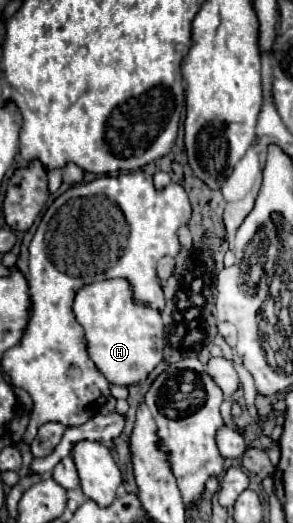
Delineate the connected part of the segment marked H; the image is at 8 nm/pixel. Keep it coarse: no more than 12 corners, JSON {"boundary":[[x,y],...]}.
{"boundary":[[129,280],[83,286],[73,312],[111,384],[145,380],[165,346],[161,312]]}

